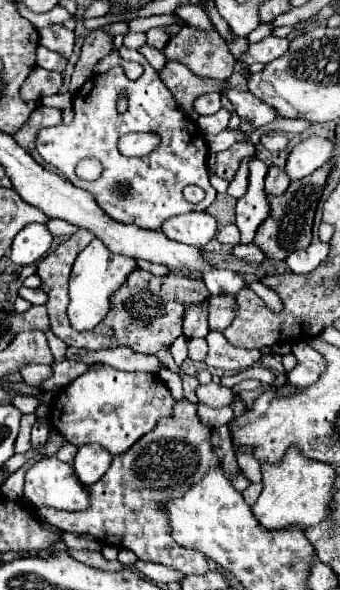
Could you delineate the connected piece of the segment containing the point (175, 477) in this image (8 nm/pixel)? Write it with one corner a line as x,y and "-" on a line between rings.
177,402
175,414
163,418
155,430
145,434
129,452
115,456
105,482
85,486
91,498
91,506
79,512
37,508
35,514
41,522
49,522
65,532
91,534
103,546
127,548
135,552
139,560
163,564
183,574
207,572
207,558
197,550
187,550
173,542
169,534
169,520
159,508
159,502
185,494
195,482
199,482
209,468
221,468
211,444
209,428
197,418
197,404

